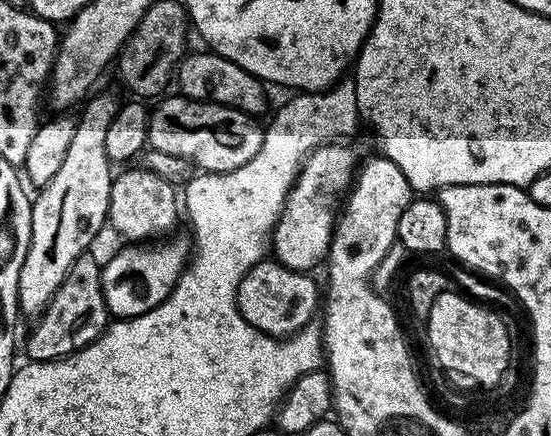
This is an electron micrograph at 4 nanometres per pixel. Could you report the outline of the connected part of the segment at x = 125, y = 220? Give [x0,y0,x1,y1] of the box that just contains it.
[109,167,180,243]

